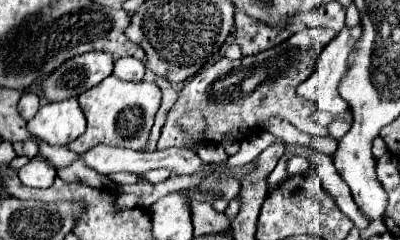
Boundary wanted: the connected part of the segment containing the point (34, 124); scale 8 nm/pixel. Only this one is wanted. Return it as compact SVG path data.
M76 100L44 104L28 122L28 132L48 144L70 144L86 130L86 118Z

